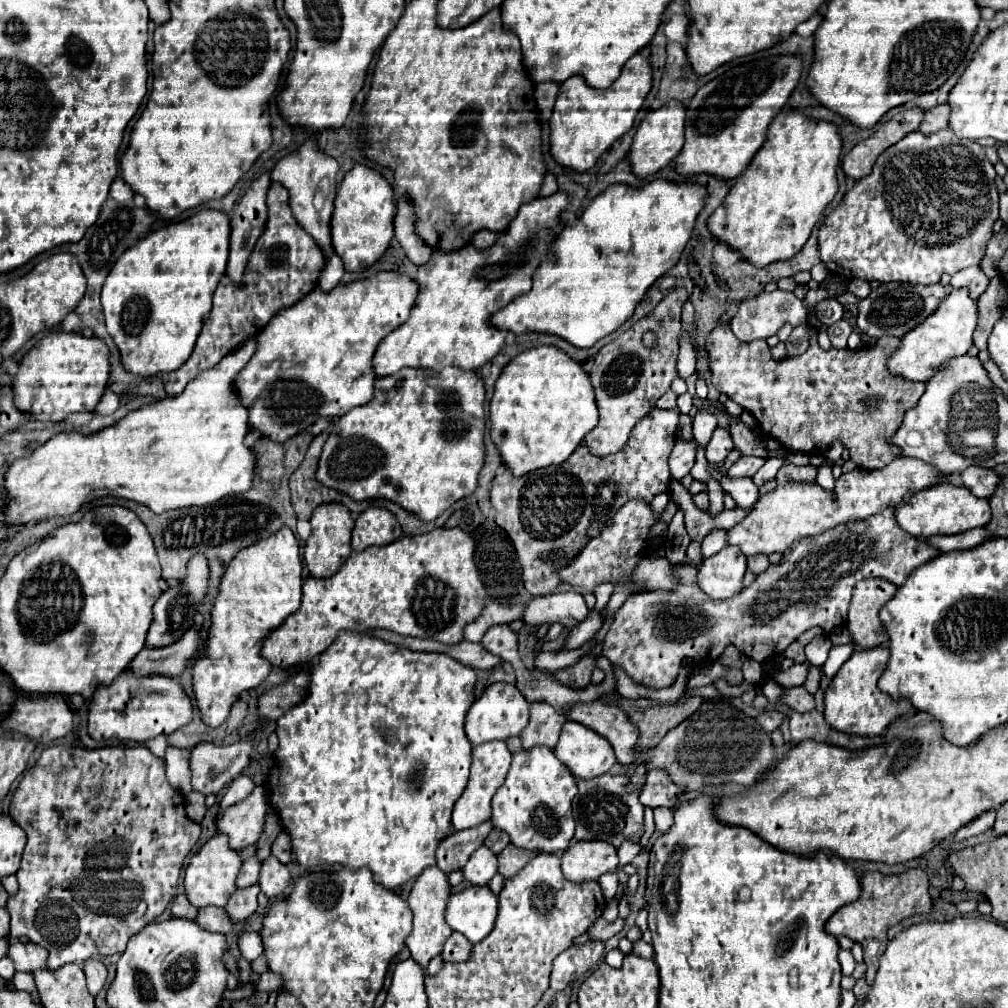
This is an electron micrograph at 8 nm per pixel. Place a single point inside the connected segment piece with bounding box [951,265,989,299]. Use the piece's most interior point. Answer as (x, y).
(974, 279)

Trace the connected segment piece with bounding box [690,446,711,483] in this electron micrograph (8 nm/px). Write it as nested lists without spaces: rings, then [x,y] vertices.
[[[697,447],[695,465],[690,471],[690,474],[693,475],[695,480],[704,481],[707,483],[711,478],[708,473],[708,461],[705,457],[705,450],[701,447]]]

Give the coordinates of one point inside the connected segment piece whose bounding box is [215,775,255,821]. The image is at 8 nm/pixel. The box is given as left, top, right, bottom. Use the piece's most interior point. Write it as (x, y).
(242, 786)

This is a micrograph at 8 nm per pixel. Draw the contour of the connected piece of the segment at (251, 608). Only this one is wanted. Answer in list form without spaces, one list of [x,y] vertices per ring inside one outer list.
[[[289,527],[243,549],[227,565],[211,609],[209,641],[193,667],[195,699],[207,725],[221,725],[239,695],[257,687],[269,675],[271,665],[261,657],[261,645],[265,637],[301,605],[301,569],[299,541]]]

